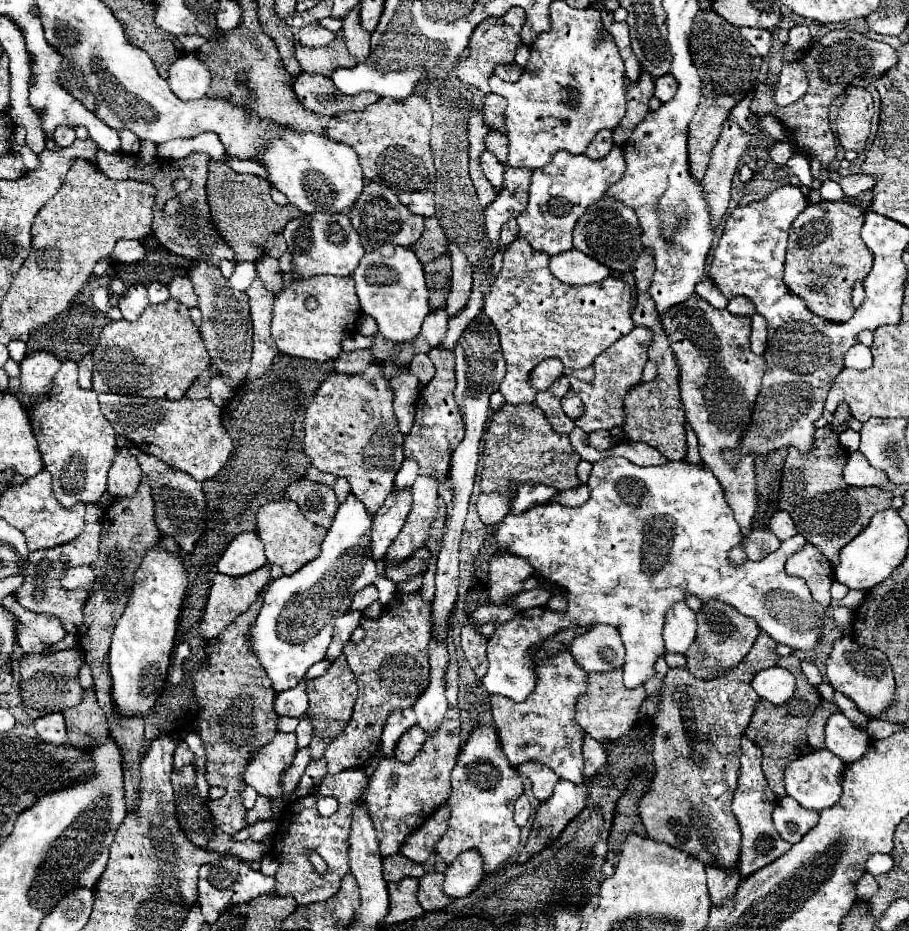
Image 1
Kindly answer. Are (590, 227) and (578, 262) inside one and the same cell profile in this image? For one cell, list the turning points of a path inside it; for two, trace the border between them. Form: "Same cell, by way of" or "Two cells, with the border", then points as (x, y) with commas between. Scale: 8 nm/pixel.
Two cells, with the border (573, 249), (584, 252), (587, 256), (595, 258), (595, 260), (612, 268), (614, 271)

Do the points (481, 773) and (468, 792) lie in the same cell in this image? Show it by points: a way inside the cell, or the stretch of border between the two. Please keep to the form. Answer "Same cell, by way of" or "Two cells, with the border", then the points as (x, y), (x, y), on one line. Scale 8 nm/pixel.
Same cell, by way of (473, 783)

